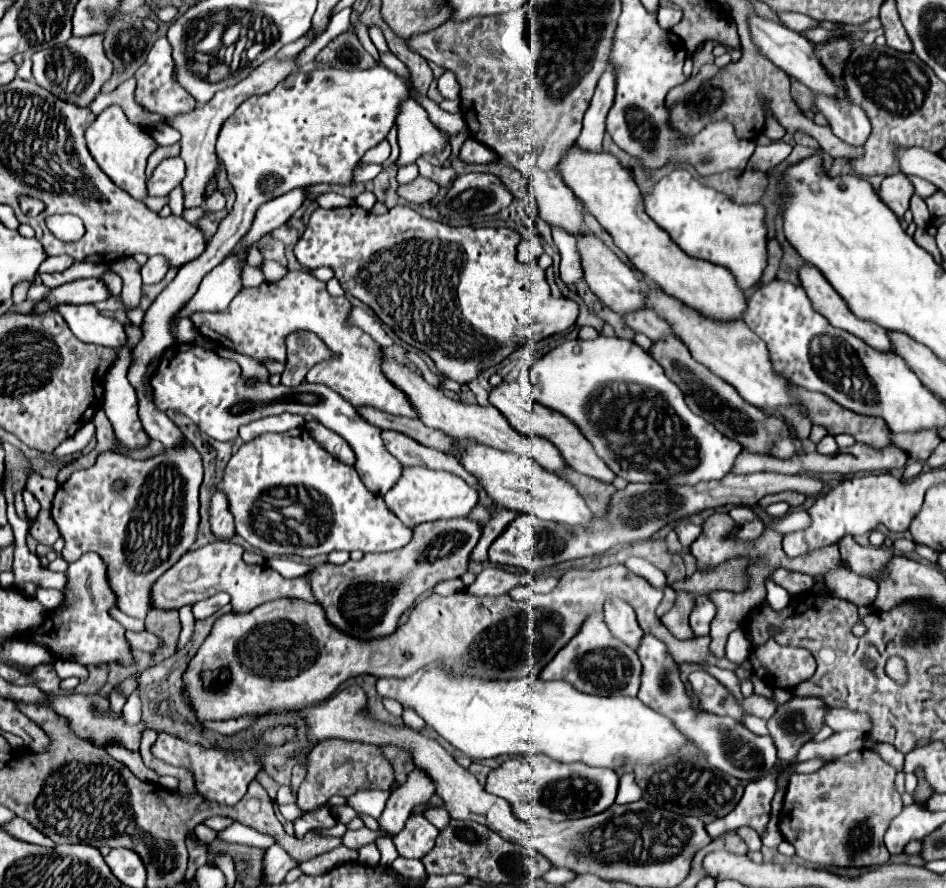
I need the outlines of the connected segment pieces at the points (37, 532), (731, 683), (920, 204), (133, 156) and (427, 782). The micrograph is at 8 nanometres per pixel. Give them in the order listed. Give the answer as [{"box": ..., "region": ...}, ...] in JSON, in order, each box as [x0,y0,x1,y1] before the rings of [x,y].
[{"box":[29,509,60,546],"region":[[[43,509],[43,515],[30,524],[29,534],[40,544],[52,546],[60,537],[50,511]]]},{"box":[706,666,742,698],"region":[[[706,666],[706,670],[708,670],[714,678],[718,678],[718,680],[720,680],[736,698],[742,696],[740,684],[738,684],[738,678],[734,676],[734,672],[730,672],[730,670],[720,670],[720,668],[716,668],[716,666]]]},{"box":[910,196,930,228],"region":[[[912,196],[912,200],[910,200],[910,210],[912,210],[912,214],[914,214],[916,226],[922,228],[922,226],[928,224],[930,214],[928,214],[928,208],[926,208],[926,204],[924,204],[924,200],[922,200],[920,196]]]},{"box":[86,106,158,202],"region":[[[110,106],[90,124],[90,128],[86,130],[86,142],[88,142],[90,154],[94,156],[94,160],[102,168],[102,172],[118,188],[122,188],[124,192],[128,192],[132,198],[136,198],[140,202],[144,202],[148,198],[146,188],[144,188],[146,186],[144,170],[146,170],[148,156],[158,148],[158,144],[152,140],[152,136],[144,128],[128,122],[126,114],[118,106]]]},{"box":[378,768,434,836],"region":[[[416,768],[408,776],[404,786],[392,790],[390,800],[386,802],[386,808],[378,818],[380,832],[386,832],[388,836],[396,836],[404,828],[408,816],[412,814],[412,808],[418,804],[426,804],[432,796],[434,796],[432,780],[422,770]]]}]

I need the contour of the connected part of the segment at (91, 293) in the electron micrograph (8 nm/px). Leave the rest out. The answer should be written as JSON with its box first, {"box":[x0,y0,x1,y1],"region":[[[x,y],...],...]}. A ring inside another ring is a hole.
{"box":[32,278,108,314],"region":[[[86,278],[70,284],[52,288],[40,302],[34,304],[32,314],[44,314],[46,310],[56,308],[58,304],[96,304],[108,298],[108,290],[102,280]]]}

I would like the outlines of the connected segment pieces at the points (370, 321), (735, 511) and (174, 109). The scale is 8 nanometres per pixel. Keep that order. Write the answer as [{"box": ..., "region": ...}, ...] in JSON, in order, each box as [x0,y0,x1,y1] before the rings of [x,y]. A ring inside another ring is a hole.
[{"box":[350,308,394,348],"region":[[[352,308],[350,320],[352,320],[358,328],[362,328],[364,332],[368,332],[382,348],[388,348],[388,346],[394,344],[394,340],[384,332],[384,328],[380,326],[380,322],[378,322],[372,314],[368,314],[366,310],[362,310],[362,308]]]},{"box":[728,506,756,524],"region":[[[734,506],[730,512],[728,512],[738,524],[748,524],[750,520],[754,520],[756,512],[750,508],[750,506]]]},{"box":[134,38,196,122],"region":[[[160,38],[154,48],[148,54],[148,60],[138,68],[136,72],[136,90],[134,90],[134,100],[148,112],[160,114],[166,122],[172,120],[174,116],[182,112],[190,112],[196,108],[196,100],[172,78],[174,70],[174,60],[172,60],[172,48],[166,38]]]}]

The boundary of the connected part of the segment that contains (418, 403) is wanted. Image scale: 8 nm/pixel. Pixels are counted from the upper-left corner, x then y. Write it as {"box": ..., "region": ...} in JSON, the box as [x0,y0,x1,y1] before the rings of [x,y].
{"box":[382,354,566,472],"region":[[[382,354],[382,372],[386,374],[386,378],[396,388],[400,388],[406,394],[412,408],[416,408],[416,418],[422,420],[426,426],[442,430],[444,434],[448,434],[452,438],[458,438],[458,436],[460,438],[472,438],[472,440],[476,440],[480,444],[486,444],[486,446],[492,446],[492,448],[498,448],[498,450],[504,450],[504,452],[516,452],[516,454],[528,456],[528,458],[536,460],[542,468],[546,468],[550,472],[558,472],[560,468],[566,466],[560,452],[554,448],[554,444],[550,444],[544,438],[522,436],[520,432],[510,428],[506,418],[494,406],[468,406],[468,404],[462,404],[460,400],[450,398],[442,390],[430,386],[422,378],[422,374],[418,374],[416,370],[408,368],[406,364],[396,362],[394,358],[386,358],[384,354]]]}

